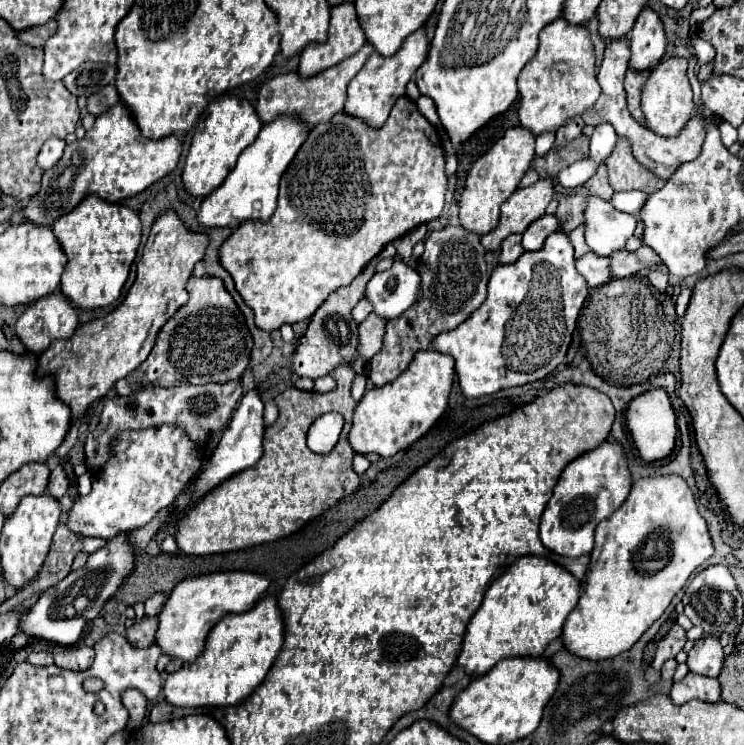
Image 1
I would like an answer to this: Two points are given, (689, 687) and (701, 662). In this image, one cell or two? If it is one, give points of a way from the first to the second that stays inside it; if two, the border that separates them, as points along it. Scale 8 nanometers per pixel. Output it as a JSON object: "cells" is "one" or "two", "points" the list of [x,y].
{"cells":"two","points":[[689,671],[693,672],[694,674],[709,676],[710,678],[717,678]]}

